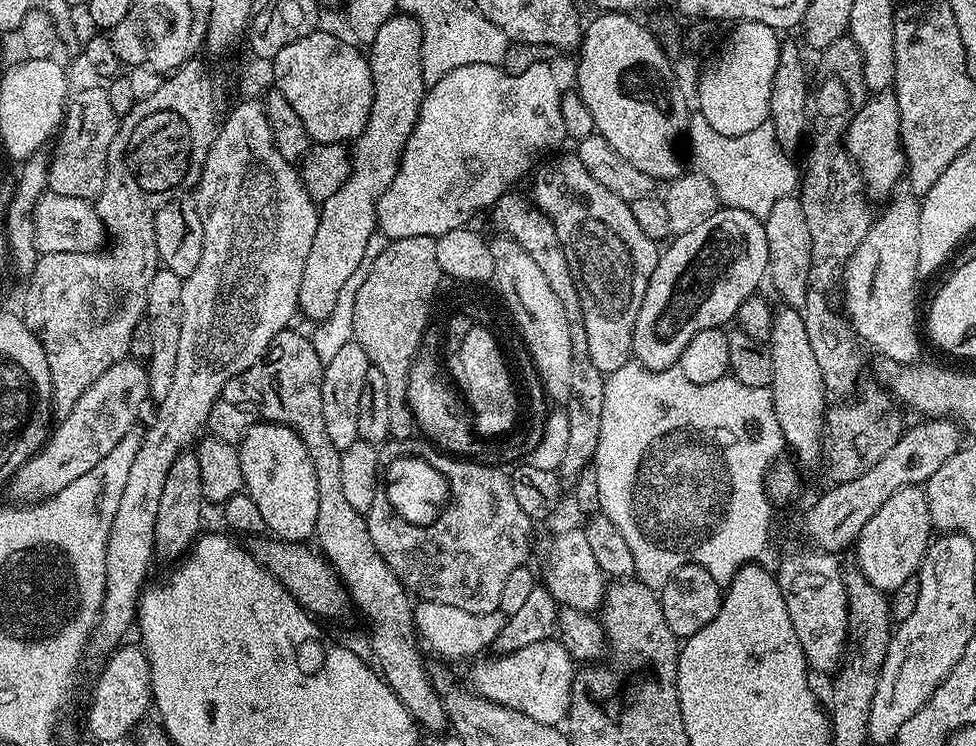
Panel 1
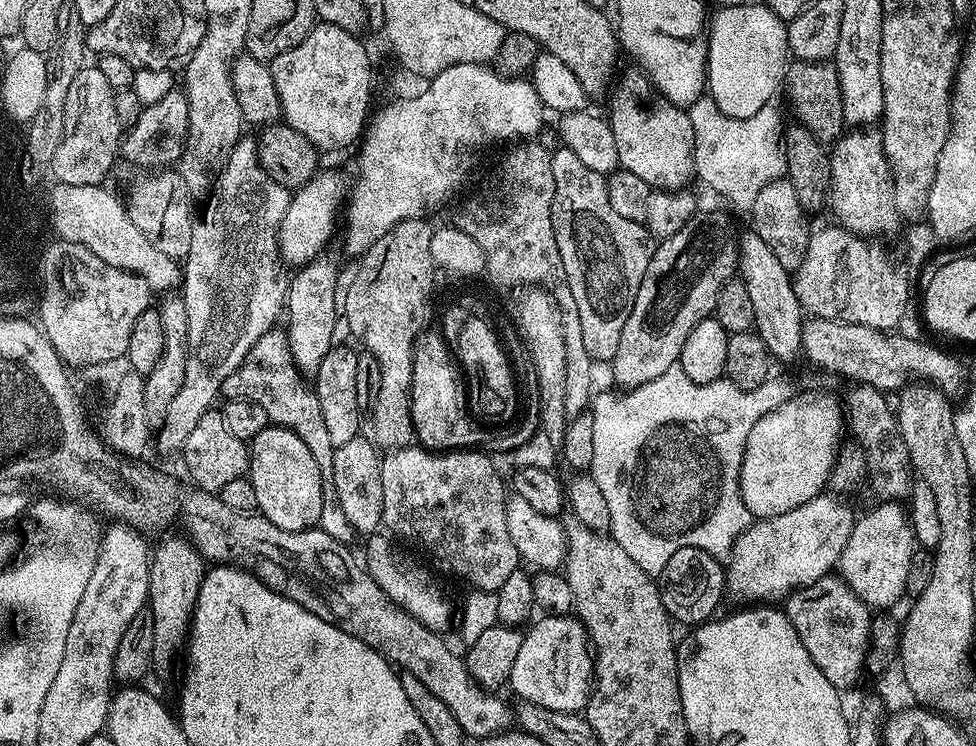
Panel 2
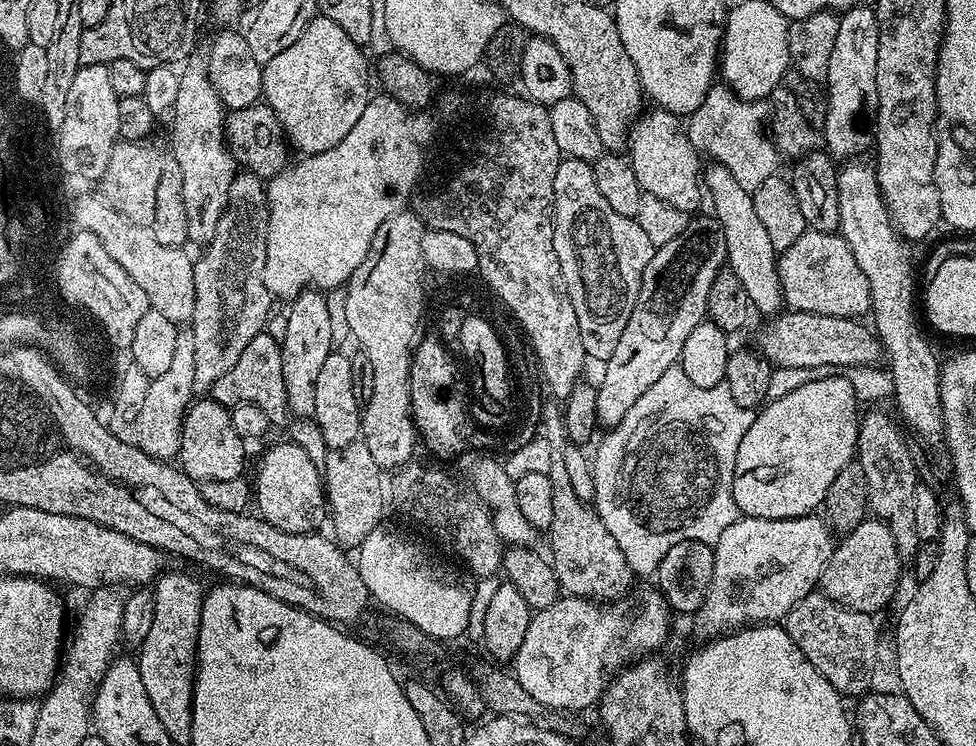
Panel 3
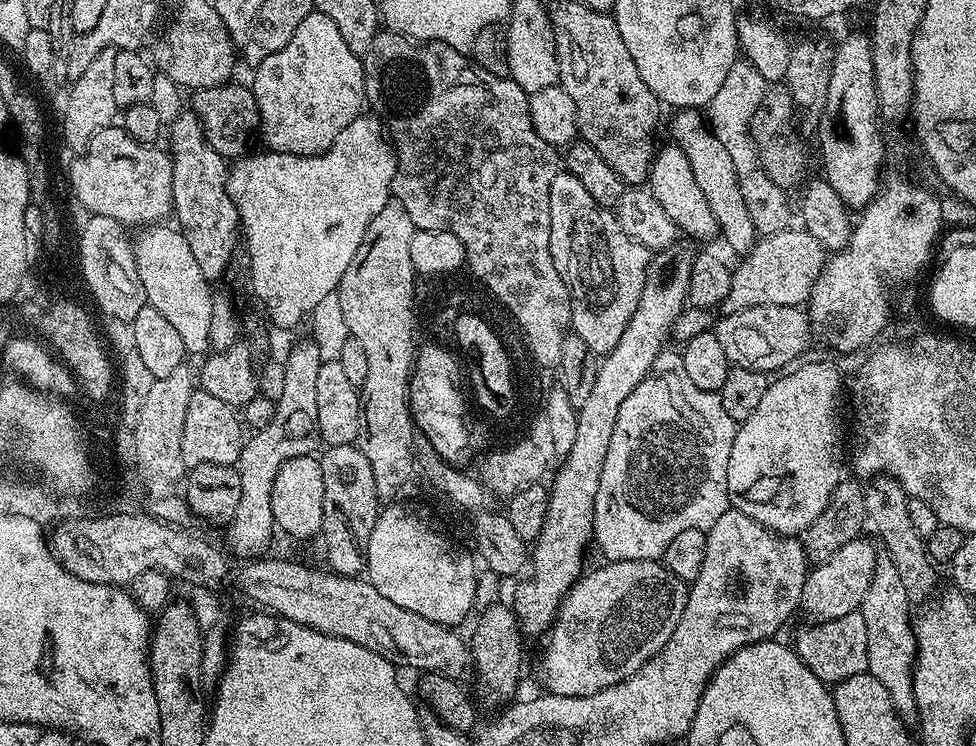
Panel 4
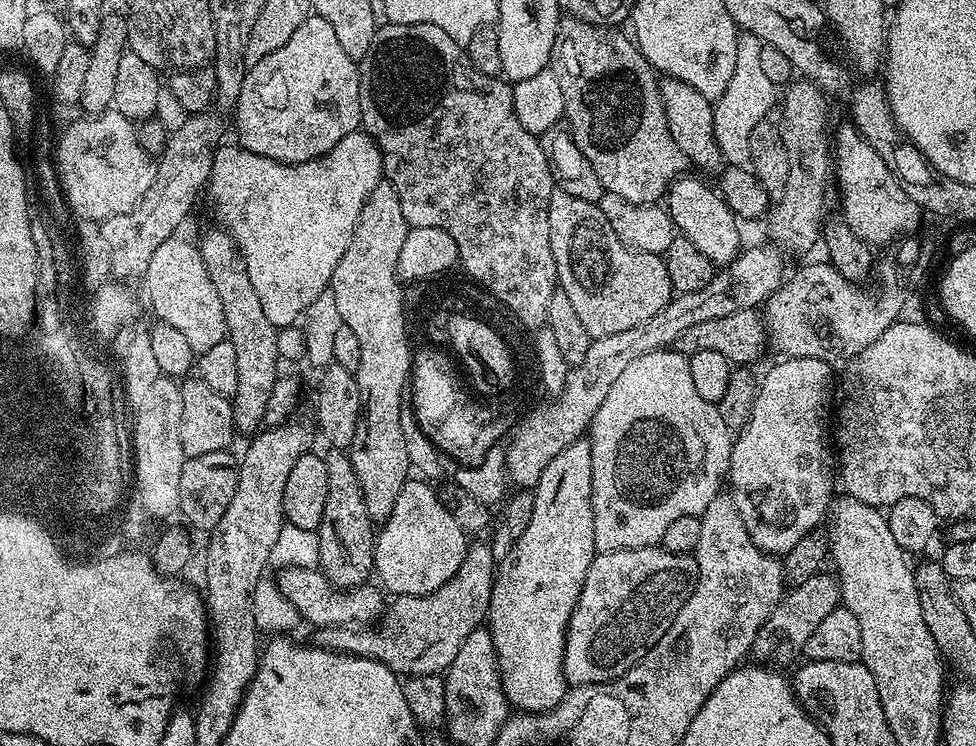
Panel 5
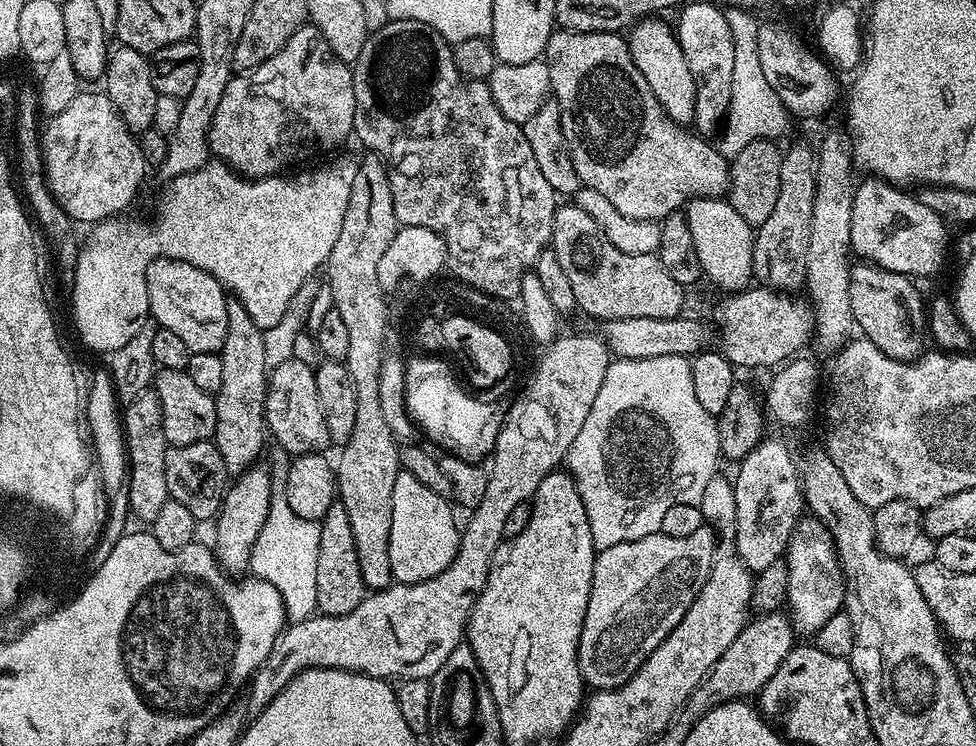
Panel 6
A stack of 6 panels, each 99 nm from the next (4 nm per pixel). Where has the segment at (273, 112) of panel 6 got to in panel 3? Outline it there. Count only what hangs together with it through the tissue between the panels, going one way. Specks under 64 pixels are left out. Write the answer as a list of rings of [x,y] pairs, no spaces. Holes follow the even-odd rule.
[[[317,15],[306,26],[306,30],[302,34],[302,38],[298,38],[298,42],[294,42],[294,46],[289,46],[287,50],[282,50],[282,54],[270,58],[270,62],[263,64],[264,70],[264,94],[263,99],[268,107],[274,110],[274,114],[278,118],[278,122],[284,128],[284,135],[291,147],[300,151],[300,154],[313,156],[319,152],[330,150],[334,146],[338,146],[338,142],[342,142],[342,138],[346,138],[346,134],[350,134],[350,130],[354,130],[354,122],[358,122],[362,110],[366,110],[370,99],[370,91],[368,92],[368,60],[364,57],[365,49],[361,45],[356,44],[350,39],[345,32],[340,29],[335,22],[330,22],[330,18]]]

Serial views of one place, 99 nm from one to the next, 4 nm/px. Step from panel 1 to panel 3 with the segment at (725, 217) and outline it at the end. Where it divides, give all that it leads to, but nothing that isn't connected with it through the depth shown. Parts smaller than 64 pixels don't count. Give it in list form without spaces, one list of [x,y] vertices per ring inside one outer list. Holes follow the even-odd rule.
[[[705,214],[705,216],[699,216],[697,215],[695,218],[689,219],[686,230],[682,230],[682,234],[678,234],[678,238],[674,238],[671,242],[666,242],[666,246],[658,248],[656,253],[650,258],[650,266],[646,266],[646,270],[642,274],[642,286],[638,290],[638,298],[634,302],[634,310],[630,310],[630,322],[626,322],[626,330],[622,330],[622,338],[618,338],[618,346],[614,346],[614,354],[610,354],[610,358],[603,361],[604,377],[601,378],[600,384],[598,383],[598,387],[596,388],[596,402],[597,421],[603,427],[605,424],[605,429],[611,430],[620,424],[622,418],[626,418],[630,406],[634,406],[634,402],[638,402],[638,398],[642,394],[646,394],[646,390],[650,390],[650,386],[654,386],[654,382],[658,382],[658,378],[662,378],[662,374],[666,374],[666,370],[674,367],[682,354],[682,342],[686,342],[686,338],[693,332],[694,326],[701,324],[707,317],[710,286],[714,284],[716,275],[725,267],[728,255],[726,254],[726,242],[720,229],[720,223],[711,215]]]

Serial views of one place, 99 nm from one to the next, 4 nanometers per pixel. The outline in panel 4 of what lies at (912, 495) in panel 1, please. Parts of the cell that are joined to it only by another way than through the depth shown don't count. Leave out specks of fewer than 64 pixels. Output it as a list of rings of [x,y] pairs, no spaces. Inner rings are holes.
[[[857,538],[846,542],[846,546],[838,550],[838,554],[830,554],[825,564],[817,564],[809,571],[802,586],[800,608],[808,611],[813,621],[842,618],[842,614],[857,611],[862,598],[866,598],[866,590],[870,590],[870,578],[874,578],[878,548],[875,543],[872,545],[864,539]]]

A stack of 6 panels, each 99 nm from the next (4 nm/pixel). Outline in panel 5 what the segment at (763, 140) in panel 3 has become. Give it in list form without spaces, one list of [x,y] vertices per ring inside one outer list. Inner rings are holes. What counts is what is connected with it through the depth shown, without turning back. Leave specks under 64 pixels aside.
[[[743,33],[736,41],[736,65],[734,74],[730,77],[730,86],[726,86],[726,94],[718,98],[712,105],[714,114],[714,138],[718,142],[723,163],[728,166],[744,166],[752,159],[752,135],[760,123],[769,115],[768,111],[775,109],[778,104],[778,85],[770,82],[766,69],[762,67],[762,50],[765,44],[754,34]]]

